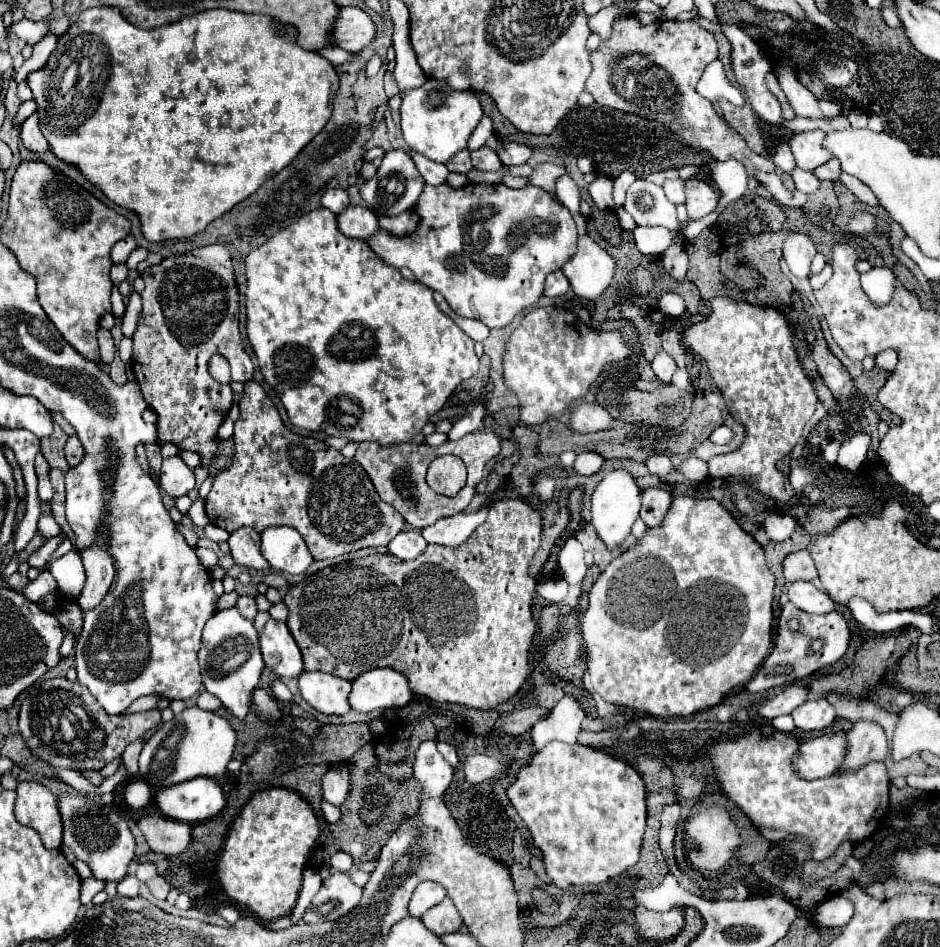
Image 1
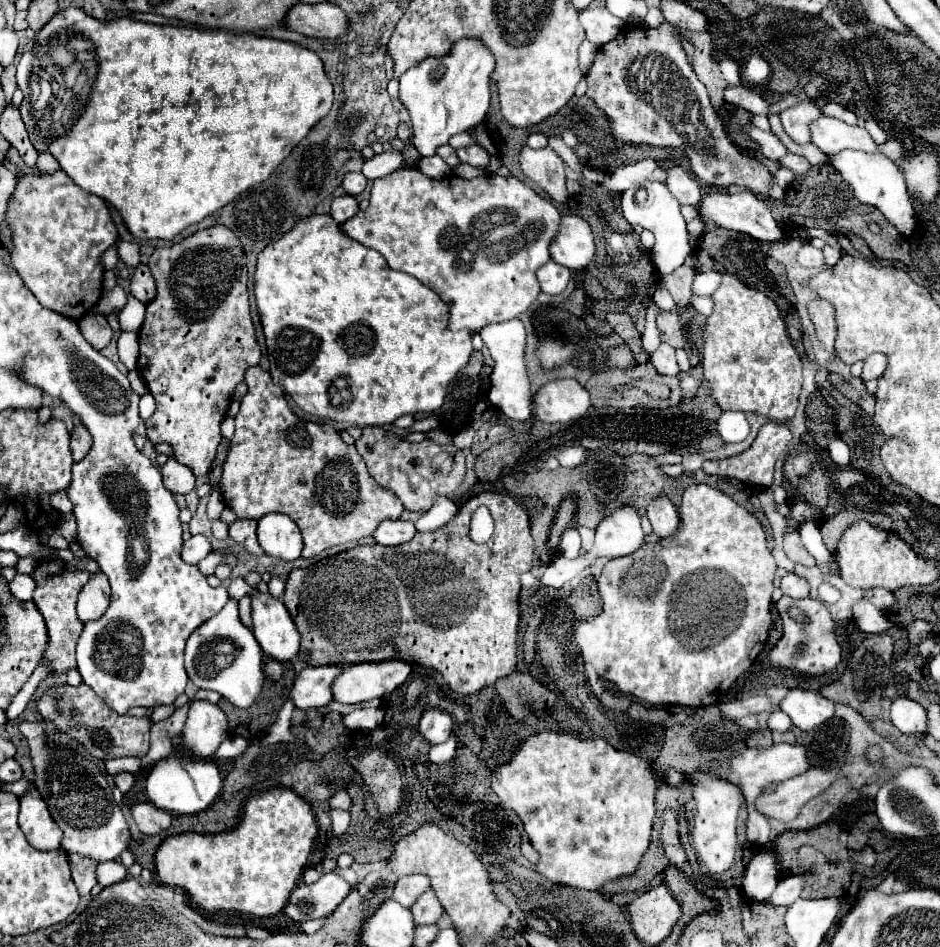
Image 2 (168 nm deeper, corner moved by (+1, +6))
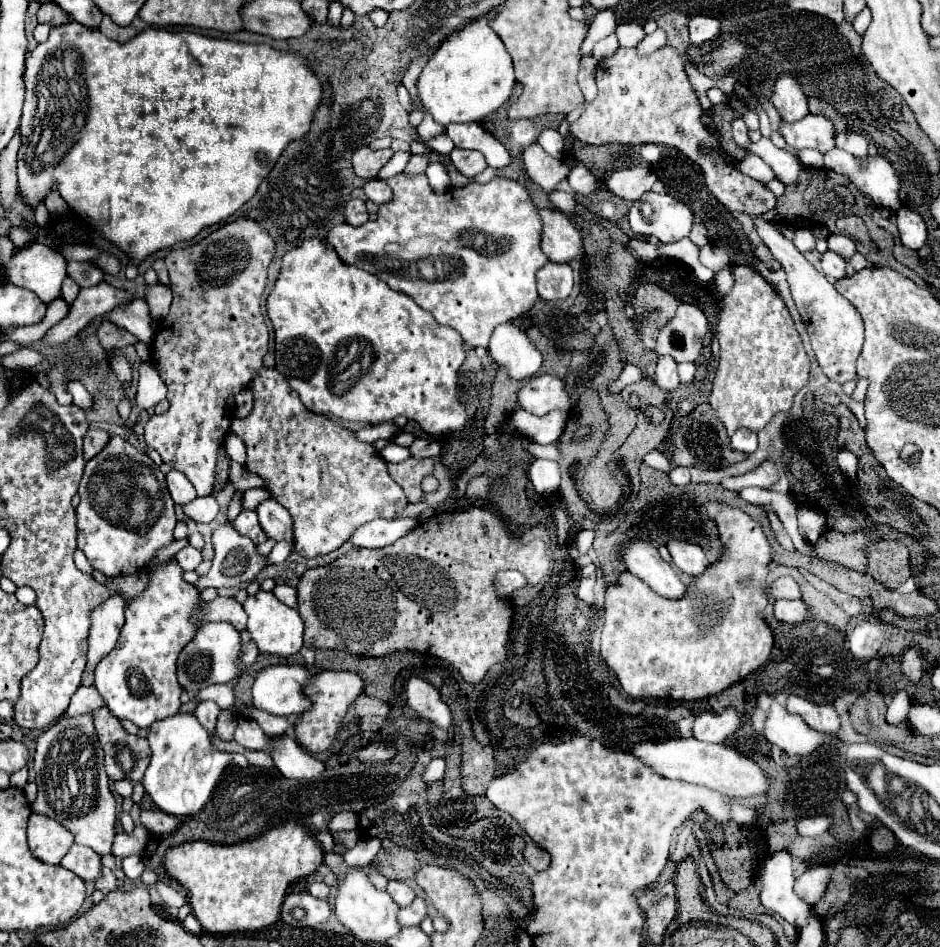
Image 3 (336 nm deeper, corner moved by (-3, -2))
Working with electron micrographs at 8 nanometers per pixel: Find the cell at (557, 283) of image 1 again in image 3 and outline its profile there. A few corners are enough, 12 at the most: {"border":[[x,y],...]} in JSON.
{"border":[[548,262],[536,274],[544,300],[564,300],[572,292],[568,264]]}

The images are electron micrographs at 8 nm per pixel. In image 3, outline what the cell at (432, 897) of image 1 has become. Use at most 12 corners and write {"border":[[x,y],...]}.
{"border":[[398,880],[388,882],[388,894],[398,906],[410,906],[416,892]]}

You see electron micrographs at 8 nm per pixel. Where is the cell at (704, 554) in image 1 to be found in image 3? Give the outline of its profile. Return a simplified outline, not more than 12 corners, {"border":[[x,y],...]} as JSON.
{"border":[[702,504],[724,554],[676,600],[622,572],[600,658],[632,698],[704,700],[770,656],[772,548]]}

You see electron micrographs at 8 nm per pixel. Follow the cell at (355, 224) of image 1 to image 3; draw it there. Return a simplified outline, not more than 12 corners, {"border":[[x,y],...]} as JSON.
{"border":[[350,200],[344,218],[350,226],[360,226],[368,220],[362,200]]}

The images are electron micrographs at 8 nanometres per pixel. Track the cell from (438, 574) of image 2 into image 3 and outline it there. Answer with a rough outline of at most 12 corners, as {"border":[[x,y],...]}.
{"border":[[488,508],[300,576],[304,646],[506,662],[552,560]]}

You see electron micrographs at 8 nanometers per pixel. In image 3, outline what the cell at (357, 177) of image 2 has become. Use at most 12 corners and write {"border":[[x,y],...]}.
{"border":[[368,180],[364,194],[374,204],[390,200],[386,182]]}

